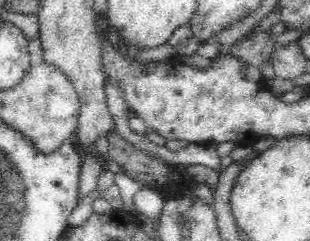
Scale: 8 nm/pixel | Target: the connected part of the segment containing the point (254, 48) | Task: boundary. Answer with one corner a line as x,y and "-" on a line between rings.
257,32
255,37
246,40
241,39
237,41
230,49
229,53
245,63
249,63
251,67
257,67
264,78
267,80
277,78
275,70
271,64
266,64
271,50
273,50
275,40
268,34
268,32

